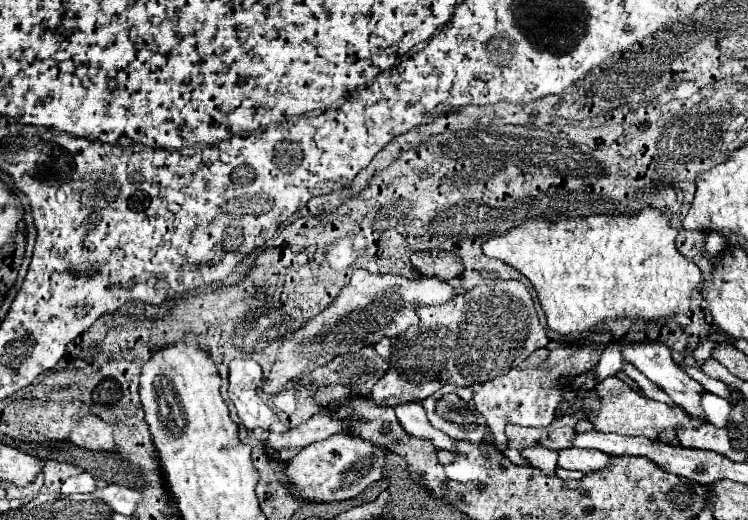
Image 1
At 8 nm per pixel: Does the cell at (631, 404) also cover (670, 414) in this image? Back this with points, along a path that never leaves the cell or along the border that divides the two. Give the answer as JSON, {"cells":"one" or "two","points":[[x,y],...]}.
{"cells":"one","points":[[651,408]]}

